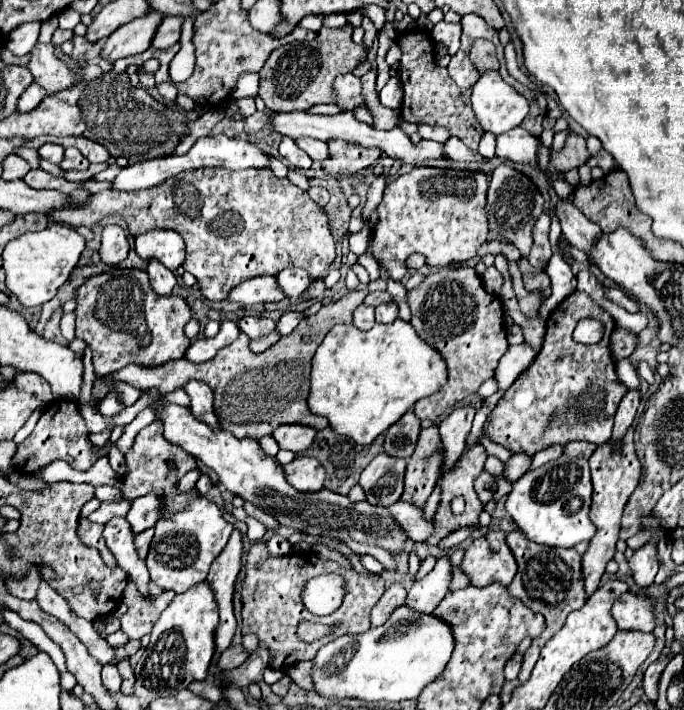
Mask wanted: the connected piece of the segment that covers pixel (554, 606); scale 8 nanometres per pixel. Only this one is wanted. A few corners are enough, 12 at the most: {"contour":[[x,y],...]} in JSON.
{"contour":[[506,543],[518,563],[508,591],[542,613],[546,629],[524,653],[520,683],[568,613],[586,603],[580,555]]}

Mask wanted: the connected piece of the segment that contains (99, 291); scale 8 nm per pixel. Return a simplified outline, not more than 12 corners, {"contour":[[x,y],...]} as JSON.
{"contour":[[114,267],[76,293],[96,373],[182,359],[192,309]]}

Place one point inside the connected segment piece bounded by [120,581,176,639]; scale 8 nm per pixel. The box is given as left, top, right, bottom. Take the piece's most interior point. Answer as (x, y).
(143, 612)

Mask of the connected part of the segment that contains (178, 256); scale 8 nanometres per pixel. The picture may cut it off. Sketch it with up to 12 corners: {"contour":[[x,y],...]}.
{"contour":[[170,229],[136,237],[144,261],[170,271],[184,263],[184,239]]}

